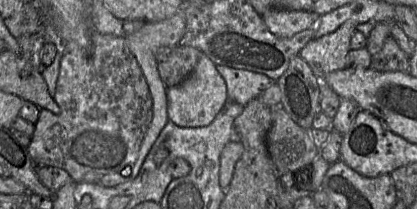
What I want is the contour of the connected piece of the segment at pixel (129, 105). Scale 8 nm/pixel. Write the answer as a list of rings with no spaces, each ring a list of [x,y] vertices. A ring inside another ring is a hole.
[[[93,31],[89,49],[66,50],[66,48],[60,44],[60,48],[62,47],[63,54],[60,61],[60,71],[57,80],[56,91],[53,96],[53,99],[59,105],[61,111],[59,114],[54,114],[48,109],[42,108],[40,110],[39,118],[35,123],[34,133],[31,136],[30,144],[28,145],[28,151],[36,166],[62,168],[66,170],[70,174],[71,178],[77,183],[99,182],[100,178],[106,174],[121,173],[125,167],[130,166],[130,164],[135,162],[138,158],[142,141],[153,117],[152,97],[142,70],[136,58],[128,49],[124,36],[118,37]]]

